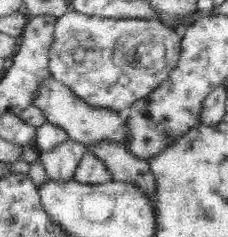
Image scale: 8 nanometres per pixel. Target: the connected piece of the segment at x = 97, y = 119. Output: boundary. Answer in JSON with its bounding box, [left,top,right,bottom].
[33,77,129,147]

